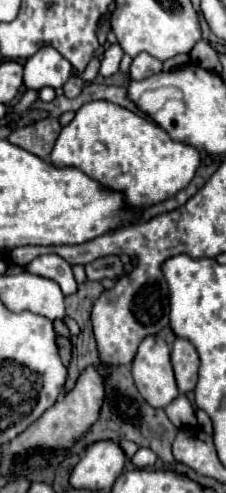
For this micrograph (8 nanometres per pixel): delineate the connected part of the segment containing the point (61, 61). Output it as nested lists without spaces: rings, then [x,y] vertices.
[[[41,47],[33,57],[25,63],[25,85],[27,89],[41,87],[61,87],[69,75],[73,65],[53,47]]]

